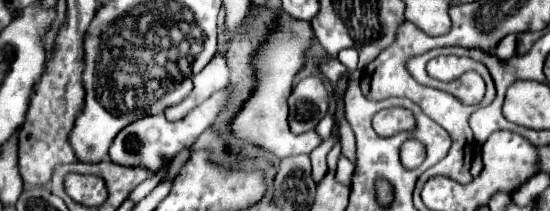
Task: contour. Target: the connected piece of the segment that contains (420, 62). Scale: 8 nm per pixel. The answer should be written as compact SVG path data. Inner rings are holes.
M426 52L426 54L422 54L422 56L412 58L412 60L408 62L410 74L412 74L420 84L432 86L432 78L430 78L428 72L426 72L426 64L428 64L428 60L432 60L432 58L436 58L436 56L442 56L442 54L444 54L444 52Z

